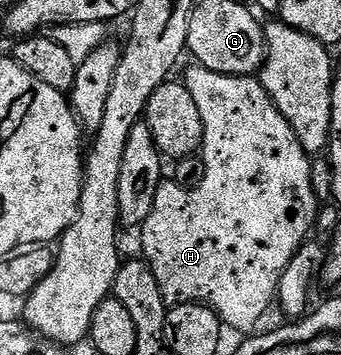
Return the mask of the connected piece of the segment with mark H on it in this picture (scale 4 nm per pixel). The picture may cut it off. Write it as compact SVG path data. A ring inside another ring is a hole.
M190 64L186 70L184 85L188 88L188 92L192 92L192 100L196 100L200 120L204 124L204 136L200 147L200 156L204 160L204 180L200 180L198 186L191 187L180 186L173 180L163 181L162 187L156 192L156 204L152 204L152 216L148 216L148 220L140 228L142 250L146 253L143 254L144 260L156 276L156 284L160 288L167 307L201 302L204 306L211 306L229 329L231 326L234 330L250 330L269 312L270 305L275 305L281 277L284 276L289 262L311 237L310 229L313 231L318 221L320 203L313 192L312 158L300 144L300 140L296 138L296 132L292 132L292 124L284 120L284 116L276 108L276 104L270 99L257 77L235 78L229 74L212 72L197 64Z

